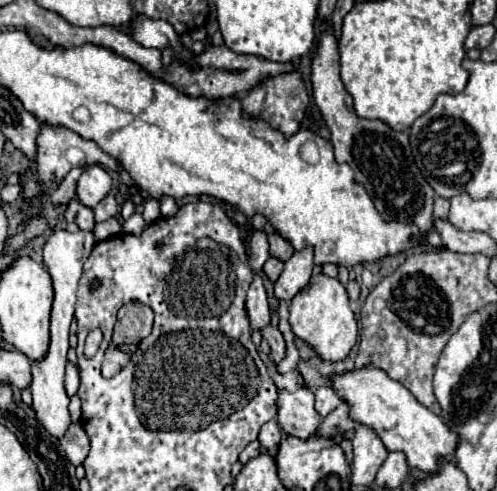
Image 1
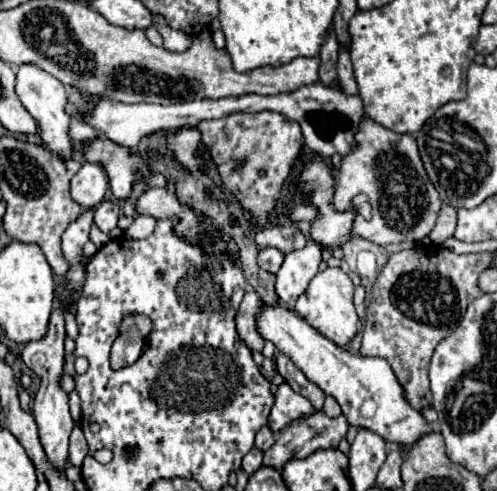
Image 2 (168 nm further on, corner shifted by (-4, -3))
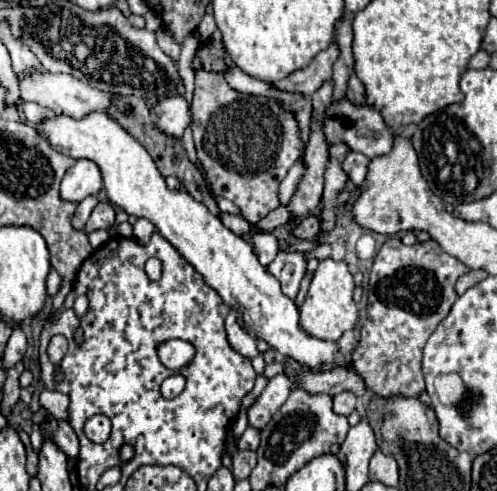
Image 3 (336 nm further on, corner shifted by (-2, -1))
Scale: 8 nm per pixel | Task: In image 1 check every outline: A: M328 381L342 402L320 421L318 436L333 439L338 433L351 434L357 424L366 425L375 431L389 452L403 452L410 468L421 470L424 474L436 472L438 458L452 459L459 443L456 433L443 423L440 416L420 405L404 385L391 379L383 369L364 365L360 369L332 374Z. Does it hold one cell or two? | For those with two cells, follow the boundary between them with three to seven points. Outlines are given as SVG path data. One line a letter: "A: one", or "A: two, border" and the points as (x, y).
A: two, border (342, 402), (347, 406), (348, 416), (357, 423)

